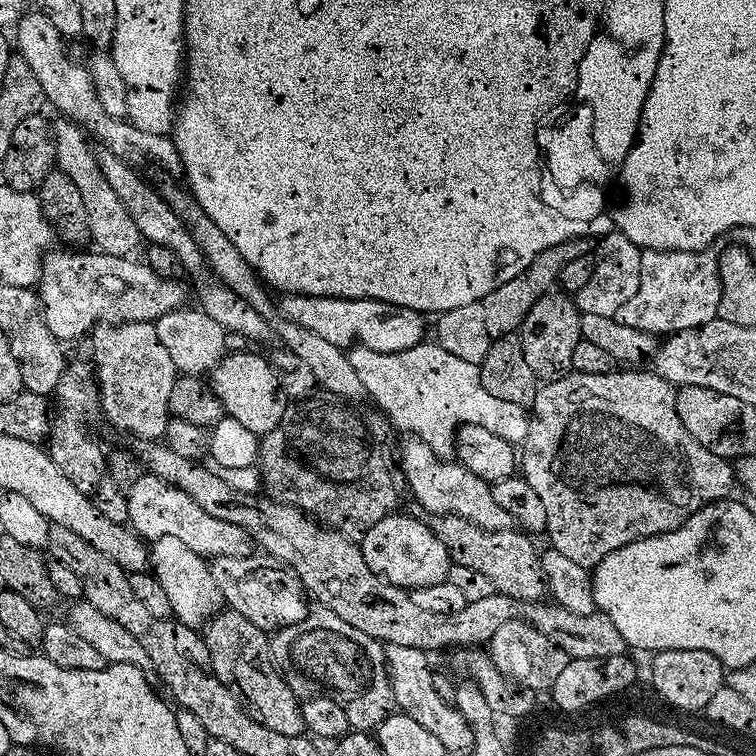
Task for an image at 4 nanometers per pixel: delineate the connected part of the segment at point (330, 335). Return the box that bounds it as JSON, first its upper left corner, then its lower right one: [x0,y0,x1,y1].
[278,294,425,352]

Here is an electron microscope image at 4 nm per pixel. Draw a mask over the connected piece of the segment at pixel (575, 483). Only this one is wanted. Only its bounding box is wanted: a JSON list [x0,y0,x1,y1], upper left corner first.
[518,370,734,570]

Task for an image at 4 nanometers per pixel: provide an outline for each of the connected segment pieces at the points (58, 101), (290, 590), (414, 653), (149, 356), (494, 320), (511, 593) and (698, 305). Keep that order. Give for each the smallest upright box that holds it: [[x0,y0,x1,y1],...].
[[15,10,180,170],[209,554,309,632],[387,645,474,754],[91,320,177,442],[482,238,585,338],[430,515,547,603],[614,246,720,334]]

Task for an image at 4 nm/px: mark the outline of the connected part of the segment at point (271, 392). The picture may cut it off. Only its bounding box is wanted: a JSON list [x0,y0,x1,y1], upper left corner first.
[210,350,286,437]

